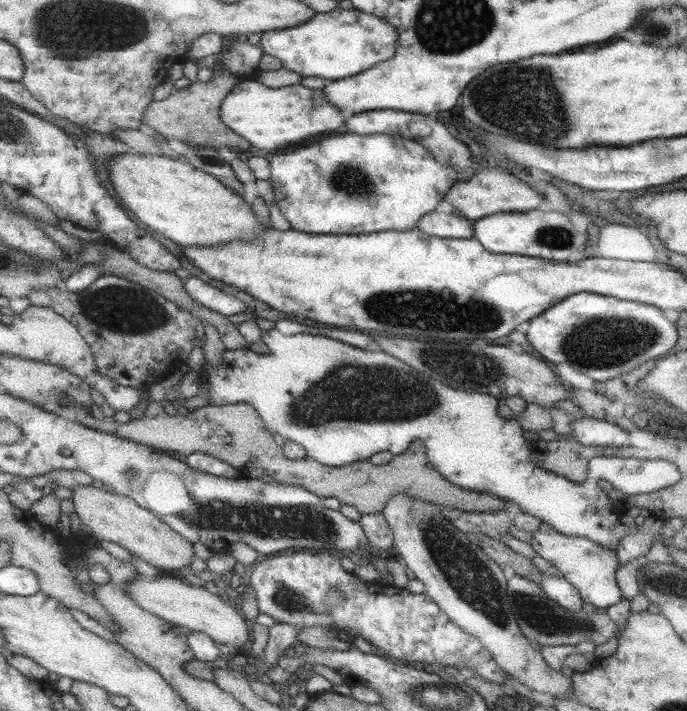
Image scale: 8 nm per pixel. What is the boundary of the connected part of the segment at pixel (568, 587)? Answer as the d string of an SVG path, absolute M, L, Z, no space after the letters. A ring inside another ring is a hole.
M543 574L540 579L542 592L548 595L554 603L558 603L562 608L578 612L584 606L578 590L563 576L555 574Z

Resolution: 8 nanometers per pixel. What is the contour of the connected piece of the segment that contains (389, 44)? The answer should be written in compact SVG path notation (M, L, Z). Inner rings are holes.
M337 7L330 12L319 12L310 22L295 28L274 30L263 34L261 44L267 54L285 62L285 67L307 76L323 77L325 80L345 79L370 70L378 63L393 59L400 41L398 27L379 16L360 9Z

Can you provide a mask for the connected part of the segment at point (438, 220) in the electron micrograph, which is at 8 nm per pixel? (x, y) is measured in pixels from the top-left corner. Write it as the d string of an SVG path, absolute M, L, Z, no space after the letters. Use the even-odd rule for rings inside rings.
M427 212L418 222L422 232L430 236L465 239L474 237L473 225L470 225L462 215L454 213Z

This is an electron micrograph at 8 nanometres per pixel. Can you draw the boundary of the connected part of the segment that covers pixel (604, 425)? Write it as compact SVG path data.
M586 416L580 420L574 420L572 430L571 436L584 446L614 446L614 448L630 446L628 432L606 420Z

